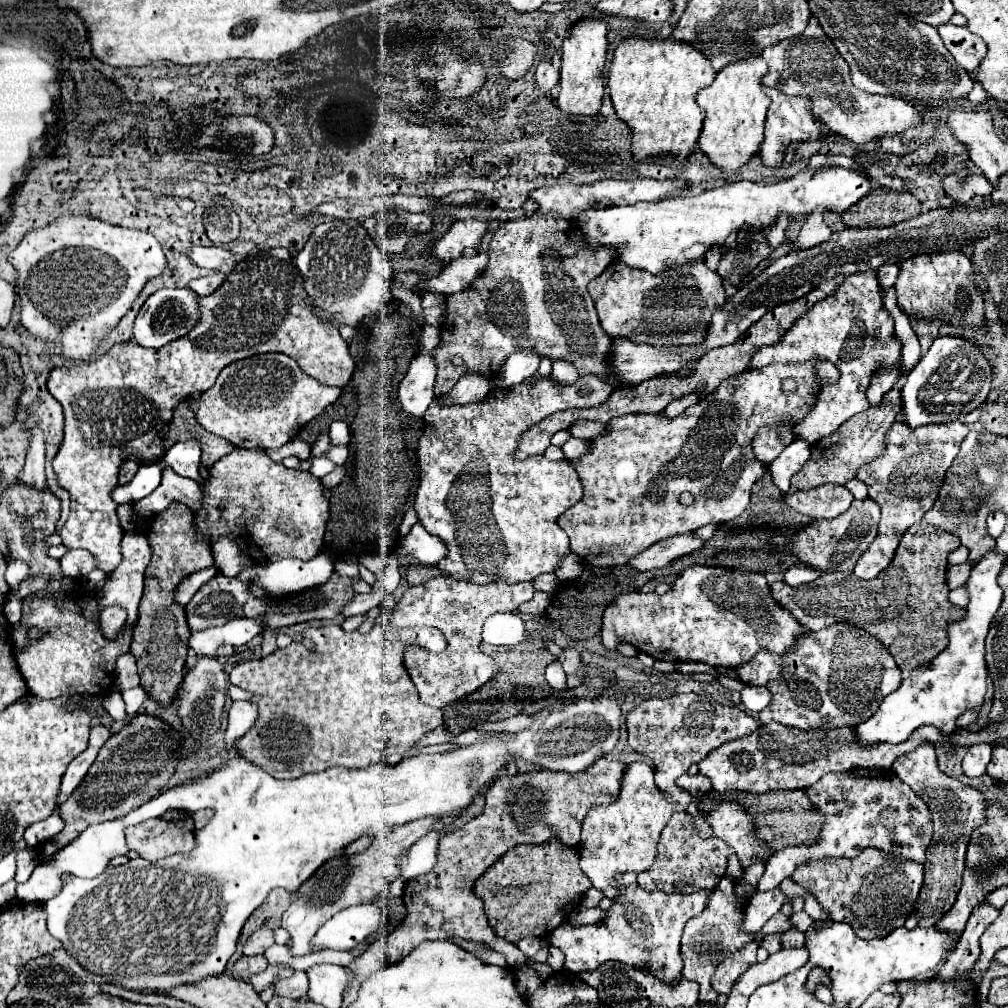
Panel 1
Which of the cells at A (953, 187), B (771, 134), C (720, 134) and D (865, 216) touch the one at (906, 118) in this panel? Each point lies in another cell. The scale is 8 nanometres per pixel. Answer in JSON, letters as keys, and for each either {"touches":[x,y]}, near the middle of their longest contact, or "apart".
{"A":"apart","B":{"touches":[809,101]},"C":{"touches":[767,69]},"D":"apart"}

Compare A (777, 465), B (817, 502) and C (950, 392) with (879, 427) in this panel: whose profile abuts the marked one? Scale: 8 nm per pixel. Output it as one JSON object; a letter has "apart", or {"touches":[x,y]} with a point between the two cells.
{"A":{"touches":[802,467]},"B":{"touches":[820,485]},"C":{"touches":[901,403]}}

